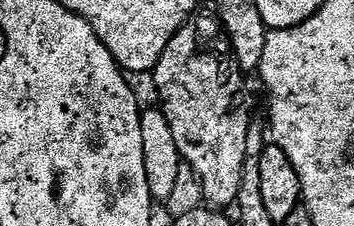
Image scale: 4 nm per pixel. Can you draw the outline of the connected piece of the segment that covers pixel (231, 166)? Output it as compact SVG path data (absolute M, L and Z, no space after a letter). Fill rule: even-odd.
M198 16L189 24L182 26L176 36L164 48L160 60L154 65L152 79L158 89L160 109L171 125L176 148L182 155L185 165L197 172L202 181L203 199L214 208L233 207L238 200L242 173L248 152L248 136L252 119L250 119L250 94L246 91L244 71L234 60L233 53L228 52L226 31L222 29L219 19Z

